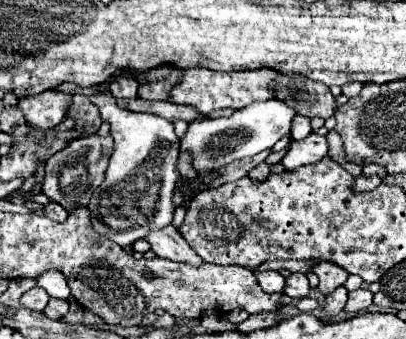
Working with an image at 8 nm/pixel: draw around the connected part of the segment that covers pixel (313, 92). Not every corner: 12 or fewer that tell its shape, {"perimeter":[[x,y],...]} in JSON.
{"perimeter":[[281,74],[277,98],[307,118],[329,118],[337,102],[309,78]]}

